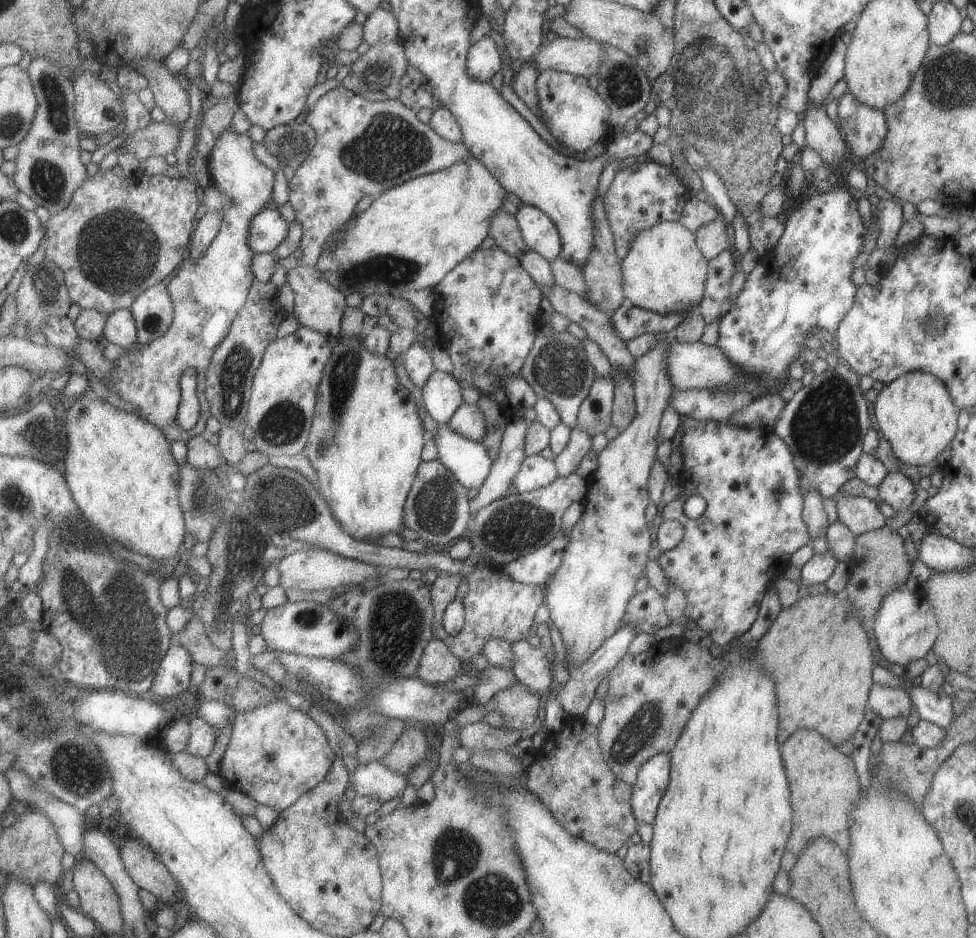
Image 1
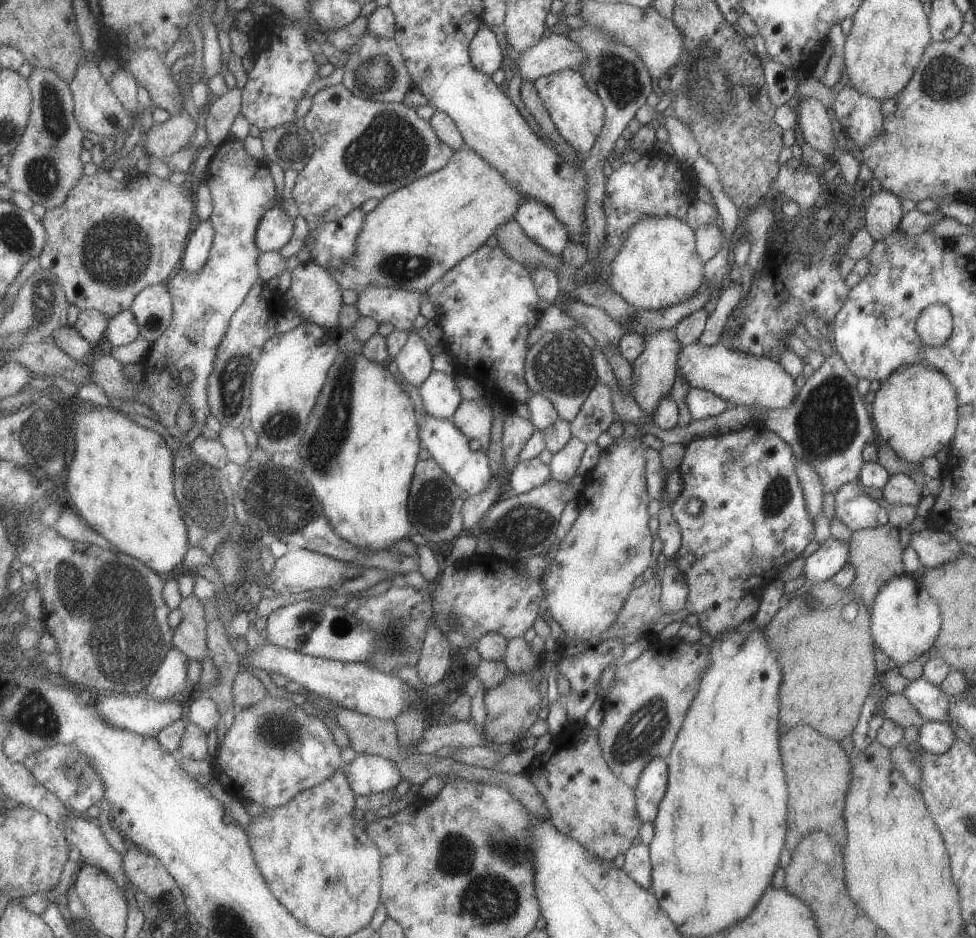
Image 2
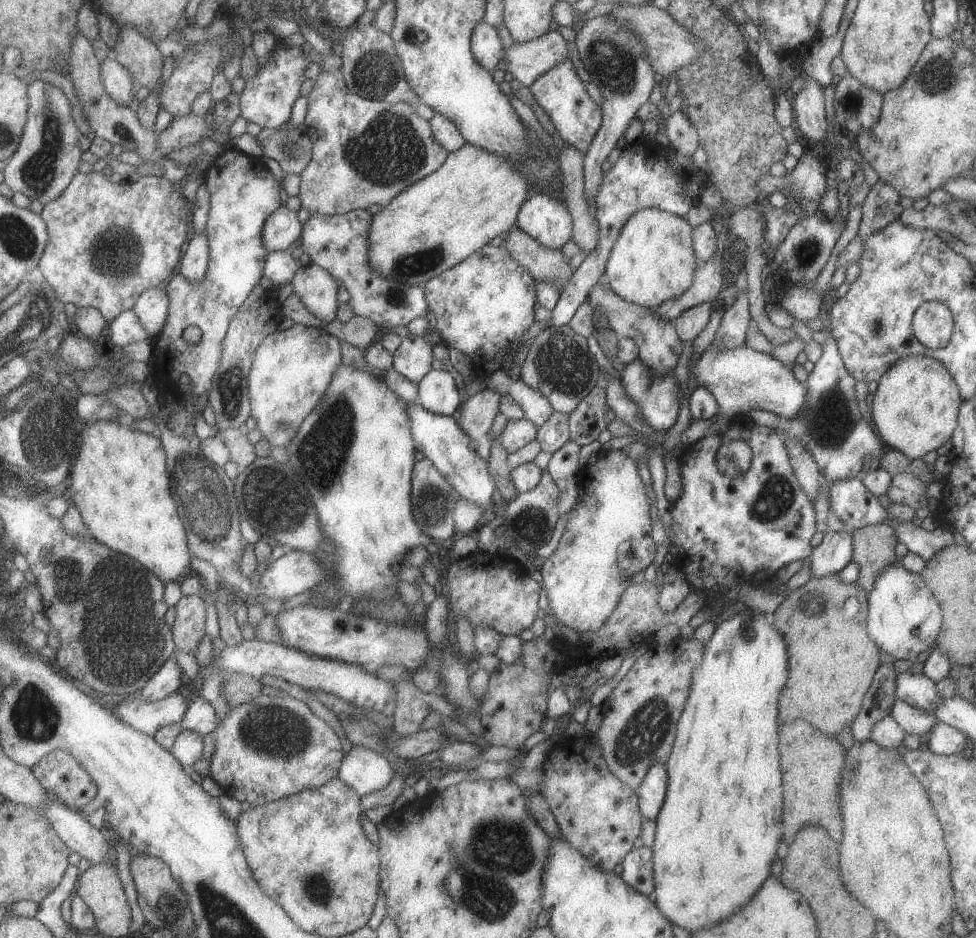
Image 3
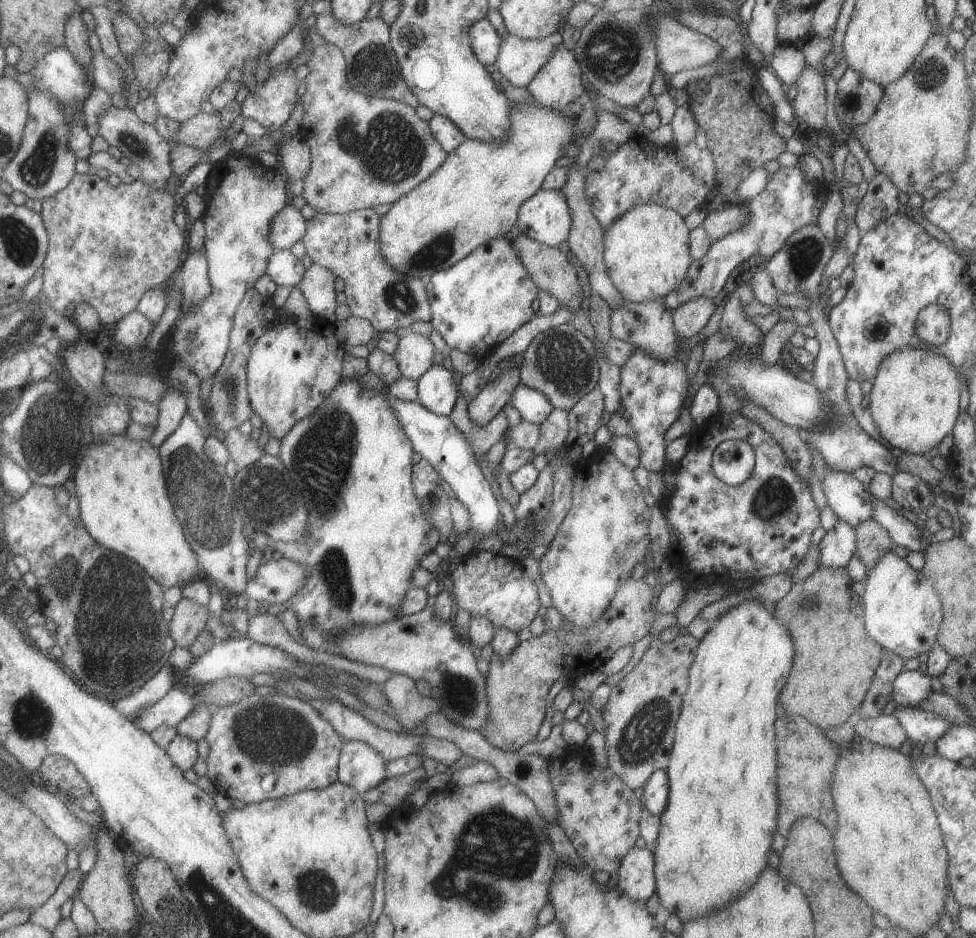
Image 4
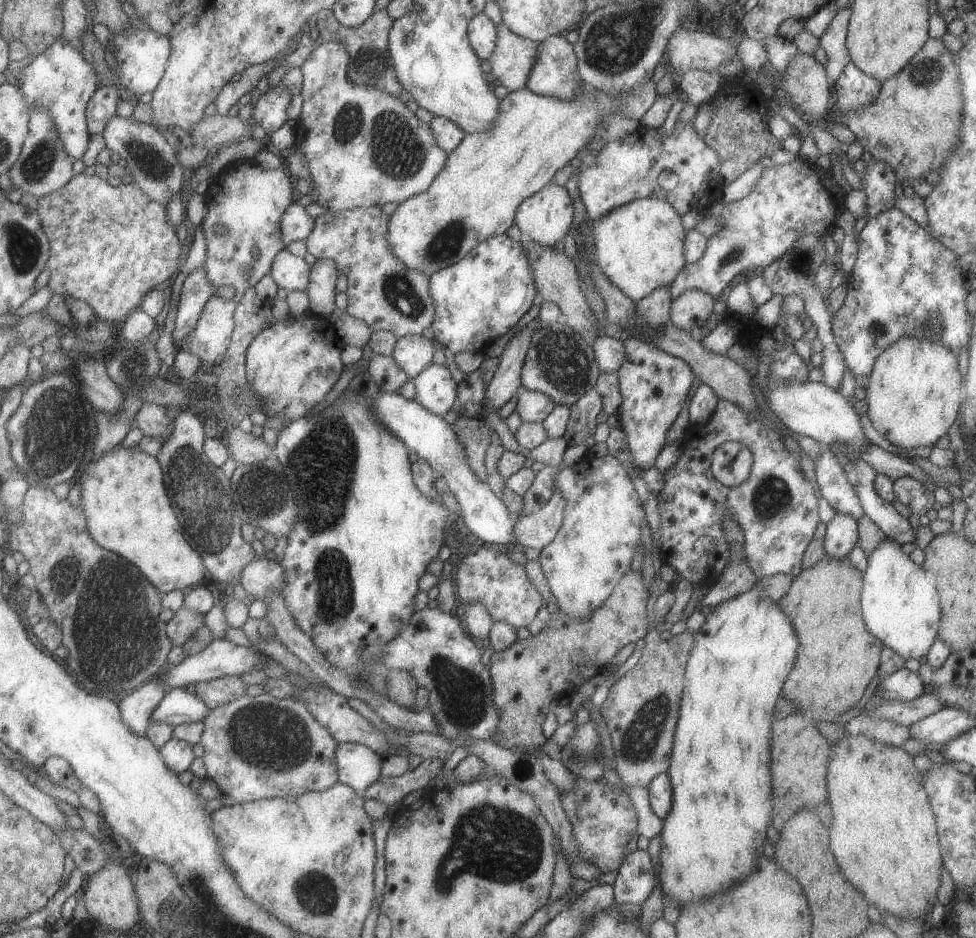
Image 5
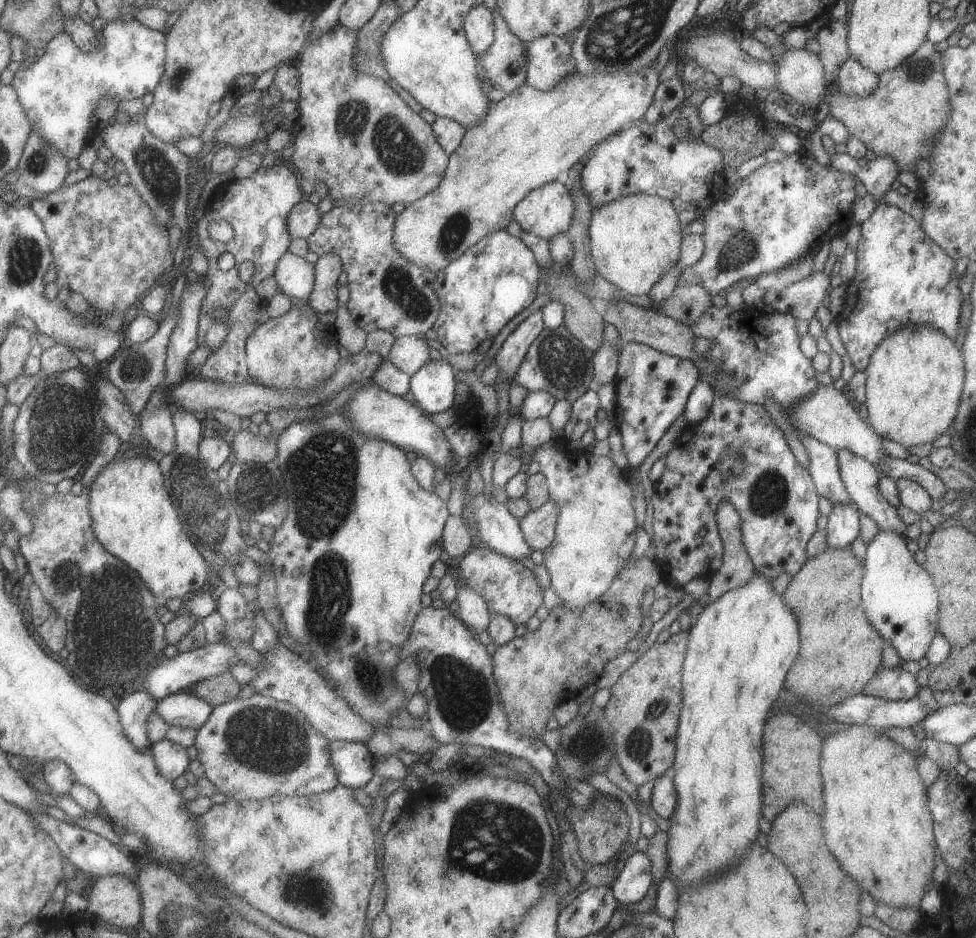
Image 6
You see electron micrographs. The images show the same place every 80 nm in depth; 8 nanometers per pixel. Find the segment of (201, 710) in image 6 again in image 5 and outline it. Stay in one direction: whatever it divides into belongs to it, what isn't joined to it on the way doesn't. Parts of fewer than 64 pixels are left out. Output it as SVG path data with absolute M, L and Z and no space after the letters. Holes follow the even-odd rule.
M175 687L159 703L150 722L157 721L177 727L183 723L205 719L209 712L206 702L197 694L187 692L185 687Z

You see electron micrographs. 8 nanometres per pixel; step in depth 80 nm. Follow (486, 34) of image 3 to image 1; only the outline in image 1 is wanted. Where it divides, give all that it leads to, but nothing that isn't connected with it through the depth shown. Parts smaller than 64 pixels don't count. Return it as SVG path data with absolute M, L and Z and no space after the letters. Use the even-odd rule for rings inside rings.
M490 37L481 38L468 48L465 72L470 79L489 83L499 70L500 52Z

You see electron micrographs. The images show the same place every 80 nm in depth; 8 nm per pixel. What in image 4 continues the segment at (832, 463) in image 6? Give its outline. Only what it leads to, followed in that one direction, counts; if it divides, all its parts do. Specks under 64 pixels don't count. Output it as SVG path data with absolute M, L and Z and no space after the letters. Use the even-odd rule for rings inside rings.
M825 468L820 484L827 505L838 519L844 520L851 528L872 519L872 494L851 473Z

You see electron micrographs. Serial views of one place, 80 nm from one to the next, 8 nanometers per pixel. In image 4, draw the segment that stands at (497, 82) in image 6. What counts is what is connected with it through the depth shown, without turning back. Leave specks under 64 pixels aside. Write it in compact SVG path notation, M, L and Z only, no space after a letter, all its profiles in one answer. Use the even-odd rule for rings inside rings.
M557 31L540 39L518 39L508 34L500 42L494 66L506 84L527 86L561 44Z

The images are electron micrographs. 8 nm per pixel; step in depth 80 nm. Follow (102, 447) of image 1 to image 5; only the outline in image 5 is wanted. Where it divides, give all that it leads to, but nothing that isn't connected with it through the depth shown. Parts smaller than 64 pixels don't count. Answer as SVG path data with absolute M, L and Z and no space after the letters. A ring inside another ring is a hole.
M121 443L98 459L93 458L80 476L79 484L80 504L84 508L94 539L103 547L136 564L163 596L174 590L185 590L210 582L208 568L201 553L186 539L164 481L162 464L157 456L143 452L137 445L127 447Z

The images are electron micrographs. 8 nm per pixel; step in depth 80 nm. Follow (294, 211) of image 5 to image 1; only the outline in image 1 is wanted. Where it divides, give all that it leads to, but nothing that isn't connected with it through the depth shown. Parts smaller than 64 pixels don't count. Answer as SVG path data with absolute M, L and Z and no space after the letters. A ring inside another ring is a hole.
M267 207L251 220L249 244L254 253L271 253L289 234L289 223L279 214L278 207Z

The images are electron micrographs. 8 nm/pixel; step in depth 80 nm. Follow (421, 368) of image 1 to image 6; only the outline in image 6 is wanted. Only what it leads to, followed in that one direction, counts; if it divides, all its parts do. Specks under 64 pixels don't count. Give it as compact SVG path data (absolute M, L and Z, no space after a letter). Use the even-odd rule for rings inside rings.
M400 336L394 339L387 360L411 376L429 360L429 347L422 336Z

